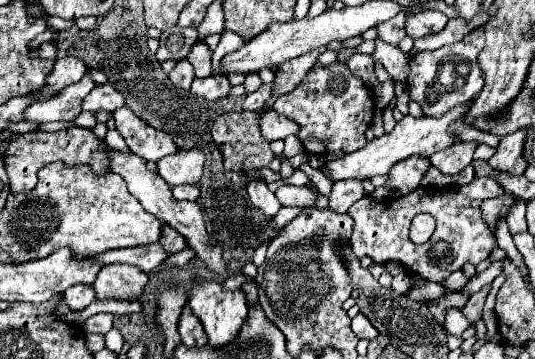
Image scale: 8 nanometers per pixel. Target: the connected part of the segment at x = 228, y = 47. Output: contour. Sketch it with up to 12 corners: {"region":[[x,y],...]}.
{"region":[[232,31],[220,35],[211,58],[213,75],[222,57],[240,49],[244,39]]}

